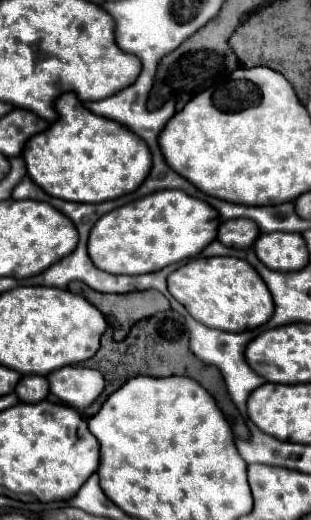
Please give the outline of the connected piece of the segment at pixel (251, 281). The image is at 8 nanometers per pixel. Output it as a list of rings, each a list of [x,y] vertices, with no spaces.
[[[195,258],[169,276],[169,292],[201,324],[225,332],[245,332],[263,326],[273,314],[271,292],[257,270],[241,258]]]

